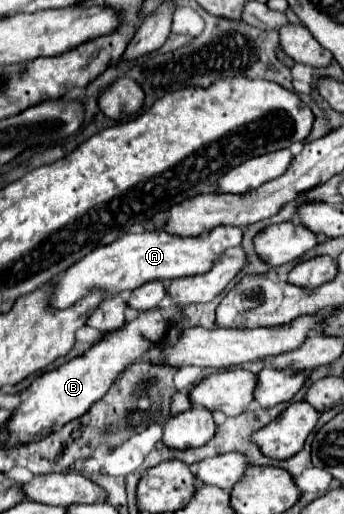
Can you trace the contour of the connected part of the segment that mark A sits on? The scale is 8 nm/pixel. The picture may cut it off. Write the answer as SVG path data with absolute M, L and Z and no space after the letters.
M220 225L212 229L208 235L200 237L172 237L172 233L164 231L144 231L144 233L126 233L116 239L112 245L104 245L88 253L88 257L80 259L72 265L62 277L54 281L52 305L58 309L66 309L76 303L80 297L88 293L92 287L104 289L108 295L120 291L132 291L152 279L168 281L178 277L202 275L212 269L212 265L222 257L222 253L230 247L238 247L242 243L242 229L232 225Z

